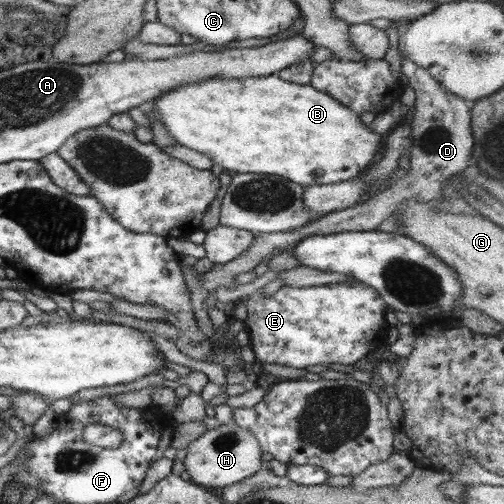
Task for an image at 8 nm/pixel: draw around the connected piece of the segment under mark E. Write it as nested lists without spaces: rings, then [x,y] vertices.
[[[354,280],[338,282],[328,286],[302,287],[300,290],[286,286],[270,297],[258,289],[246,296],[243,302],[247,308],[244,330],[248,333],[248,356],[255,356],[268,364],[282,364],[292,368],[308,368],[316,364],[356,364],[370,352],[386,347],[391,326],[387,322],[388,306],[375,288]]]

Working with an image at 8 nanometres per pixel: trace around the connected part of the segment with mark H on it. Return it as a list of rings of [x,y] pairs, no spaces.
[[[233,420],[207,430],[200,438],[193,440],[186,451],[184,465],[190,474],[189,480],[213,491],[242,482],[262,468],[263,452],[257,438],[249,430],[240,428]]]

